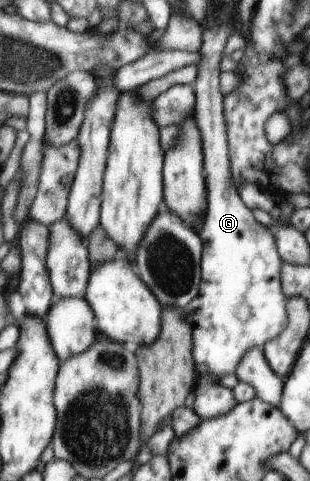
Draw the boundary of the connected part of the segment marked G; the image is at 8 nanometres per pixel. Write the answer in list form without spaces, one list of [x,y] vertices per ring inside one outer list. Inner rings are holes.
[[[208,18],[200,26],[200,30],[202,30],[200,50],[198,50],[200,62],[198,62],[193,87],[195,94],[194,122],[196,122],[200,136],[204,136],[201,140],[202,160],[204,161],[202,168],[208,196],[206,197],[206,216],[197,232],[204,243],[204,250],[201,252],[201,283],[198,284],[198,294],[184,308],[180,307],[180,316],[193,329],[193,356],[198,372],[200,375],[208,374],[208,376],[221,378],[226,374],[234,374],[238,362],[252,346],[262,349],[268,340],[281,334],[286,328],[288,317],[285,311],[286,298],[281,291],[280,258],[276,254],[274,236],[264,226],[260,226],[254,220],[252,212],[240,202],[234,190],[234,184],[230,180],[232,174],[228,172],[228,158],[226,158],[228,150],[226,150],[226,136],[224,136],[224,122],[222,122],[222,96],[218,94],[218,72],[222,71],[218,62],[220,62],[220,54],[224,50],[226,38],[230,36],[232,28],[228,28],[226,24],[218,20],[212,22]]]

